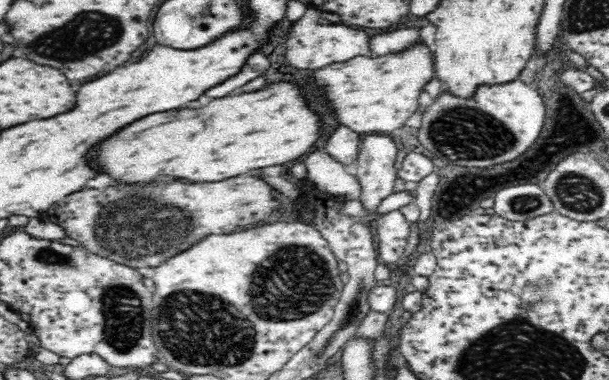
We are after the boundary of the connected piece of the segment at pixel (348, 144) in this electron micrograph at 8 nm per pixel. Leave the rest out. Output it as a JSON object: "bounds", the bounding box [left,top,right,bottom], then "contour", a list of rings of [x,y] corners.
{"bounds":[323,127,362,162],"contour":[[[335,127],[323,141],[323,149],[341,162],[355,161],[359,155],[362,142],[360,133],[349,129],[349,127]]]}

